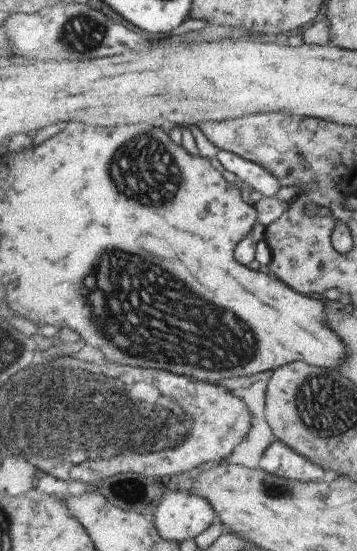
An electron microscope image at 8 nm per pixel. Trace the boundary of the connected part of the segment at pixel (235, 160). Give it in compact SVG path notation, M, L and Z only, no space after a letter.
M220 149L216 158L222 168L232 172L241 183L250 185L264 197L274 197L282 187L280 179L272 171L268 171L266 167L241 155Z

